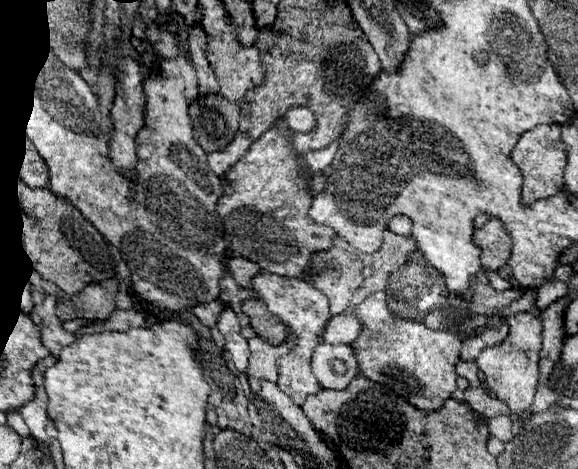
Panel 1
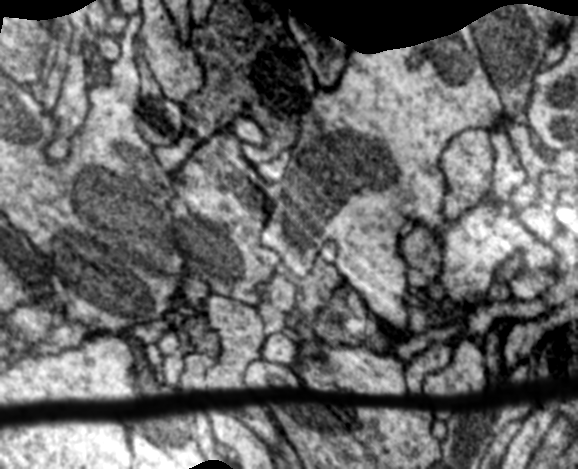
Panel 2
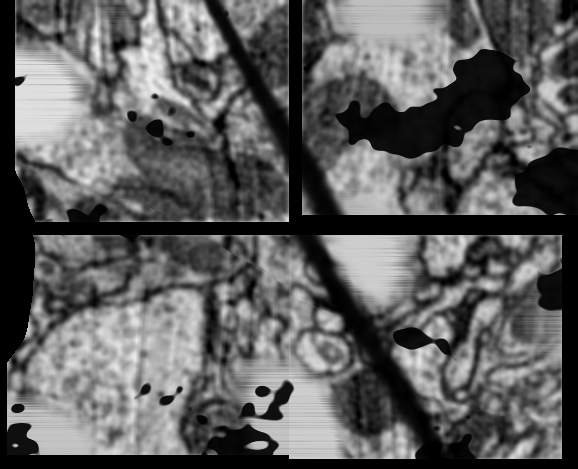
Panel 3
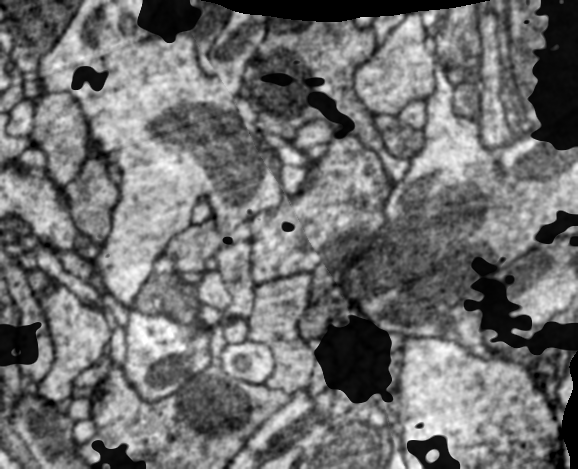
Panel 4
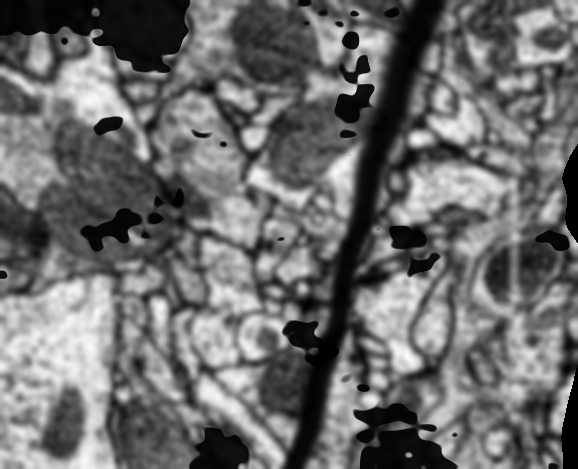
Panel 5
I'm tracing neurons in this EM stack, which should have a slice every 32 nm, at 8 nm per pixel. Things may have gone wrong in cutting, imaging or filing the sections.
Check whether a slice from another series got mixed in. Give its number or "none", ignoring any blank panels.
none

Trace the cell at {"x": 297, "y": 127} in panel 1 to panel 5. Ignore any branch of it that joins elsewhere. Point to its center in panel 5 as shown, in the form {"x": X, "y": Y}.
{"x": 229, "y": 90}

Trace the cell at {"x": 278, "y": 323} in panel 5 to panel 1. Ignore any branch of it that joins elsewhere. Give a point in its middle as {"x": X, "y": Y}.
{"x": 335, "y": 367}

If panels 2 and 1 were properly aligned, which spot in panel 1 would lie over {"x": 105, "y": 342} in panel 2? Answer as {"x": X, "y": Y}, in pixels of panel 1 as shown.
{"x": 169, "y": 323}

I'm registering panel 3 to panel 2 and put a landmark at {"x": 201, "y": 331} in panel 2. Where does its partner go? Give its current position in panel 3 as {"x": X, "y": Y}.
{"x": 272, "y": 290}

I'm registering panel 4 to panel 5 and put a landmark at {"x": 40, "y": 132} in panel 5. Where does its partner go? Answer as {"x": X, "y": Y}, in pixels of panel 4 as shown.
{"x": 500, "y": 197}

